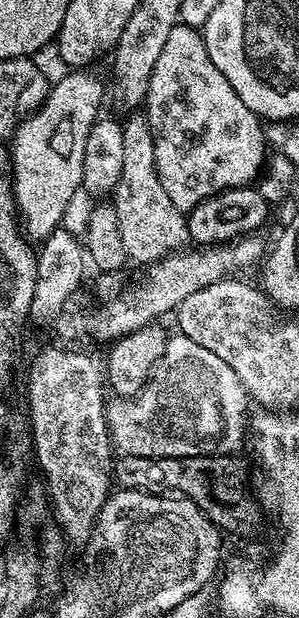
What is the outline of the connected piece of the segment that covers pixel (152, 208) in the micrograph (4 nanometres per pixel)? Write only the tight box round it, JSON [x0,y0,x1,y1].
[111,113,181,265]

